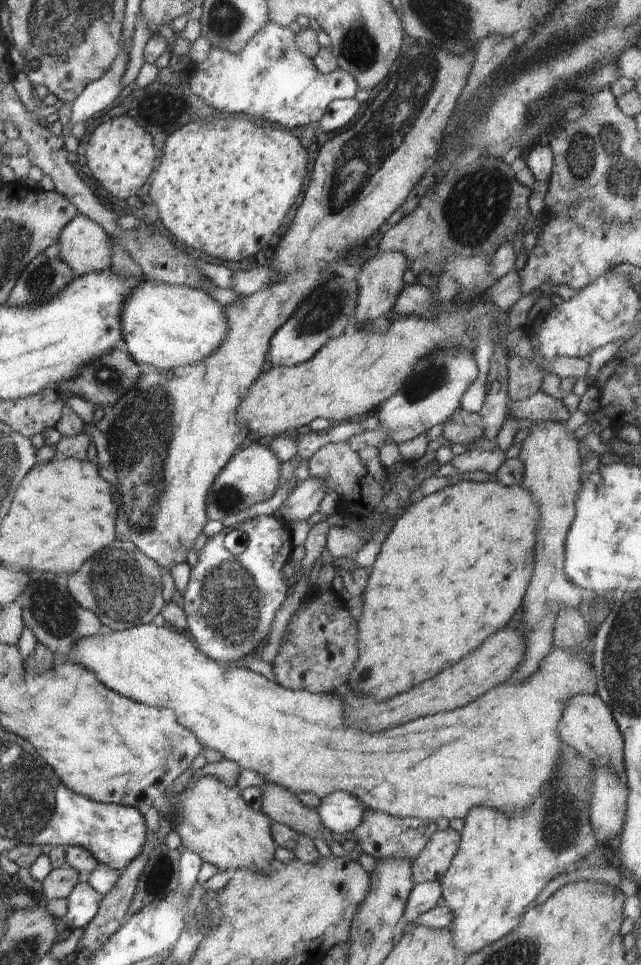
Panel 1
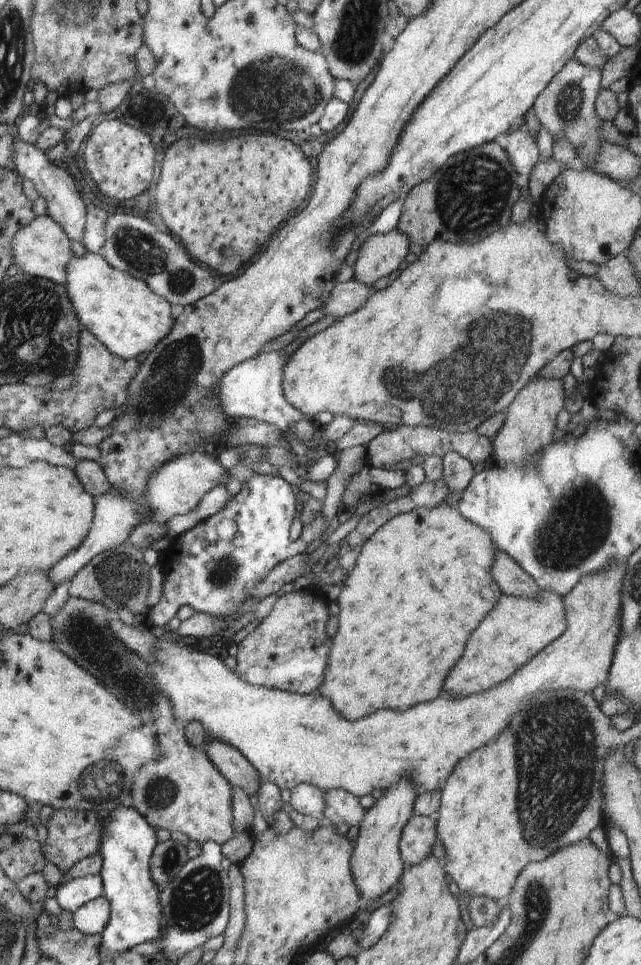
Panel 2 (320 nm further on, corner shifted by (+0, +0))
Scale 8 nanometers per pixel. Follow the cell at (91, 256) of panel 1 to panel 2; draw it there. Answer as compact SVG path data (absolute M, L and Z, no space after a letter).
M46 214L36 216L32 222L22 226L12 240L14 264L22 273L42 277L64 285L68 278L68 264L72 262L74 253L71 250L69 235L61 224Z

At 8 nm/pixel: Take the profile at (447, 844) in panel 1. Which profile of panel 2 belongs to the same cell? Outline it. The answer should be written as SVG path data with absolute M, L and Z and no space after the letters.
M413 814L402 829L399 840L401 859L411 865L425 858L436 840L436 818Z

